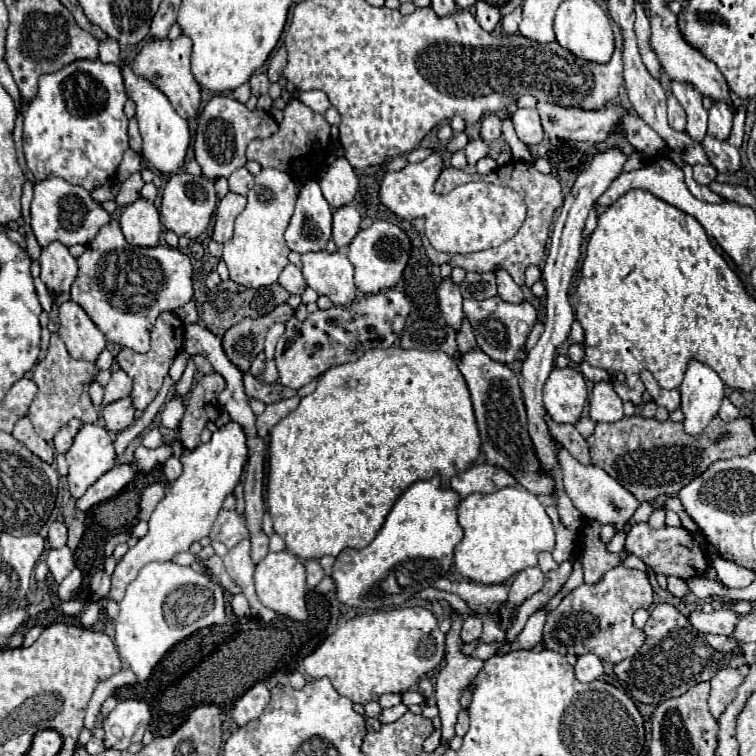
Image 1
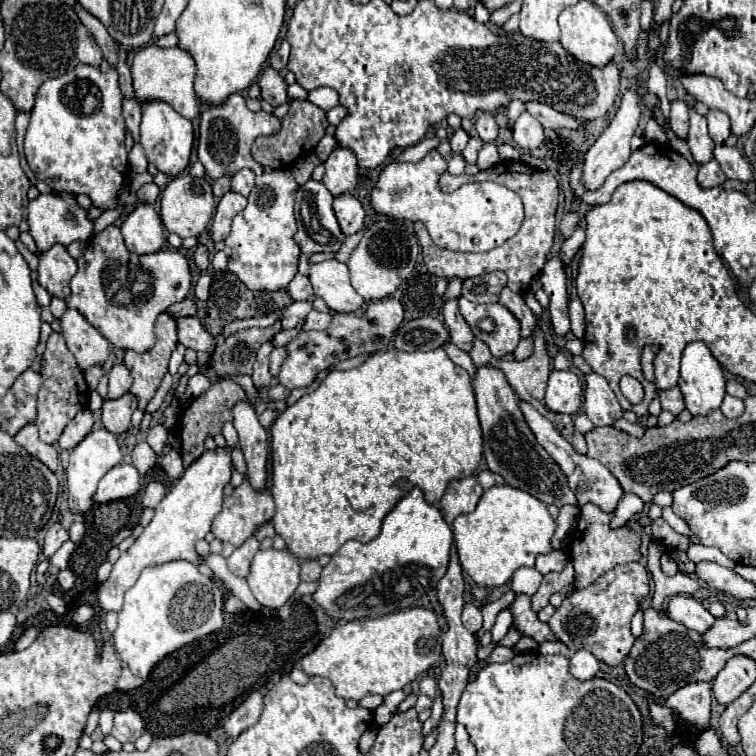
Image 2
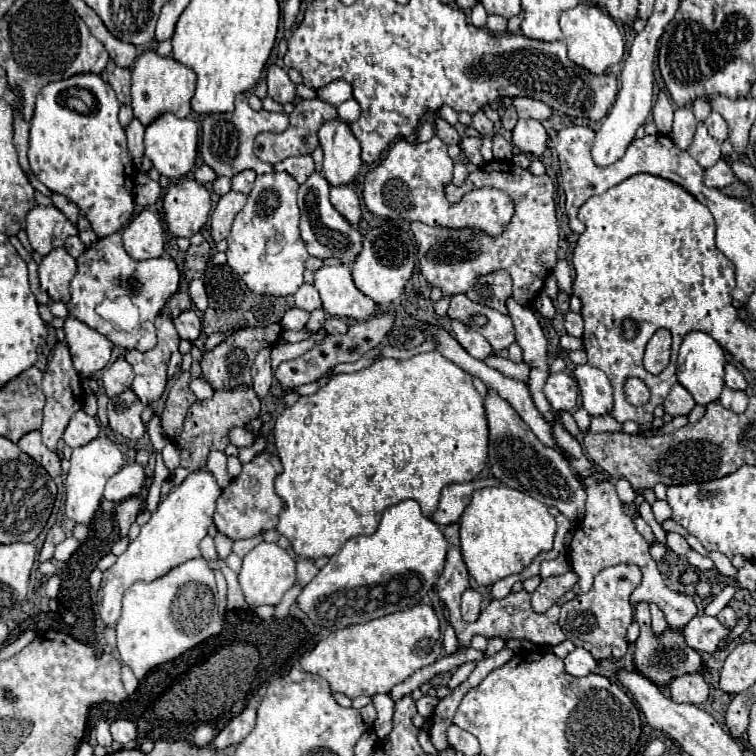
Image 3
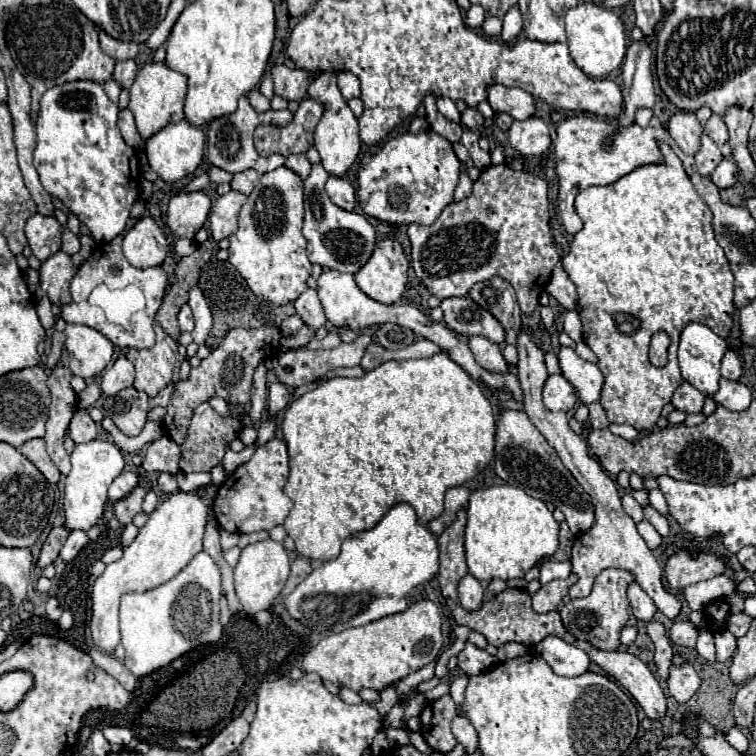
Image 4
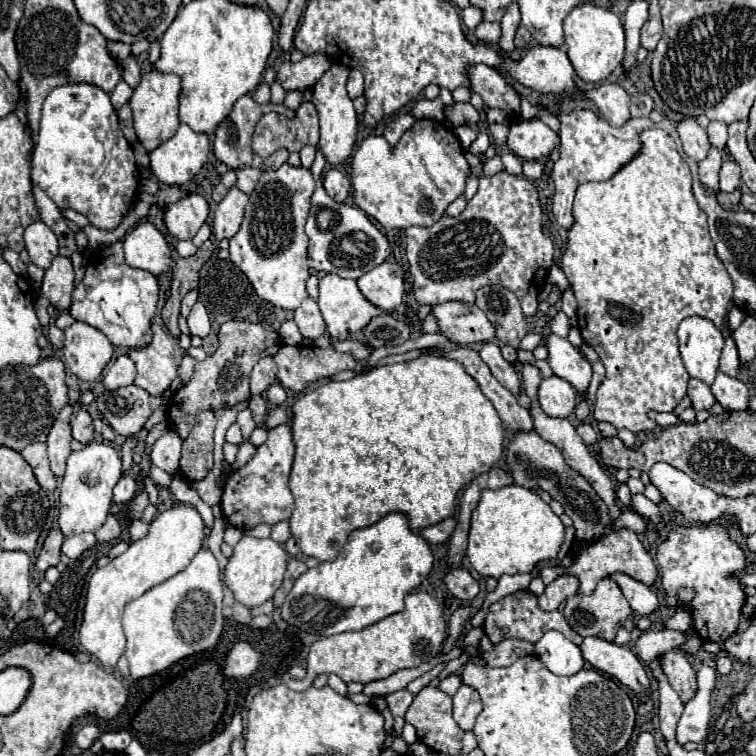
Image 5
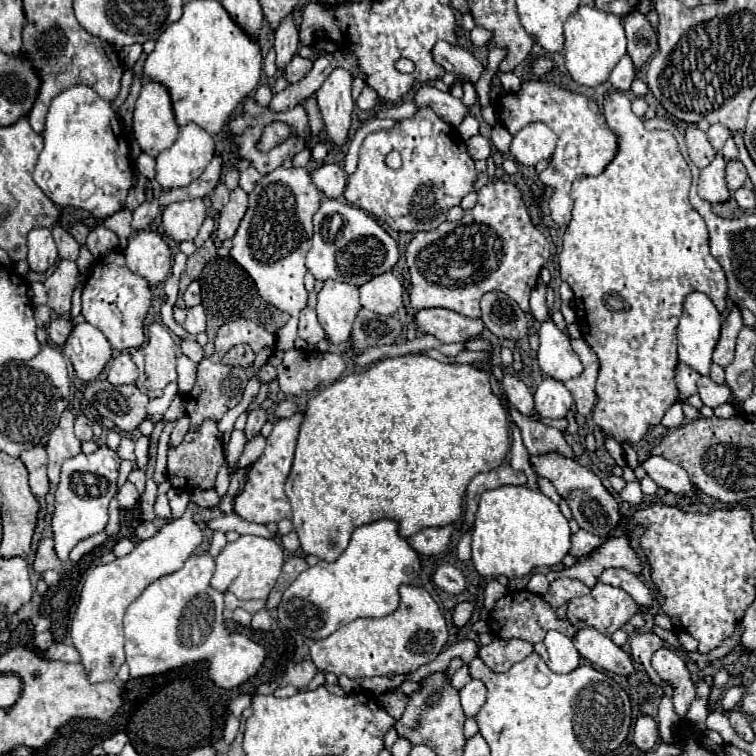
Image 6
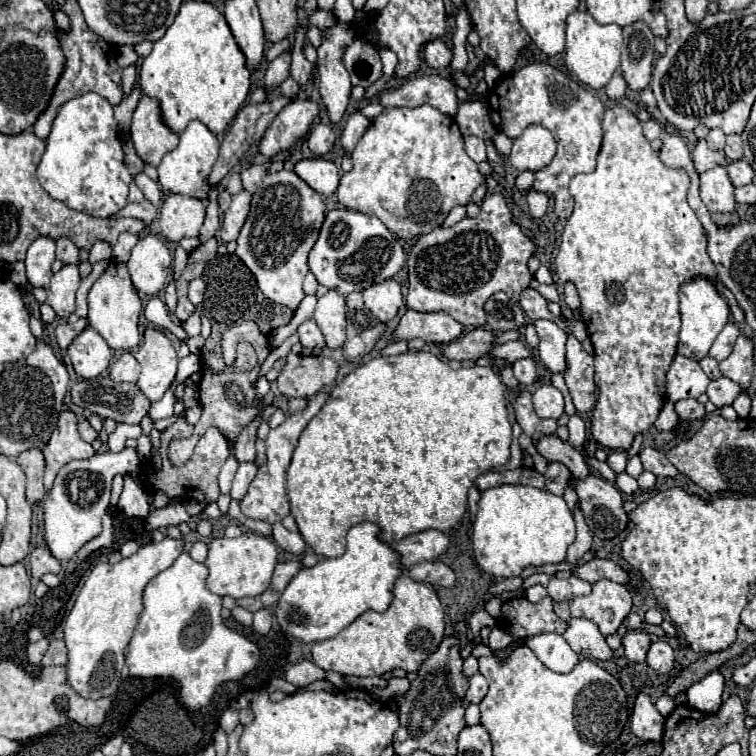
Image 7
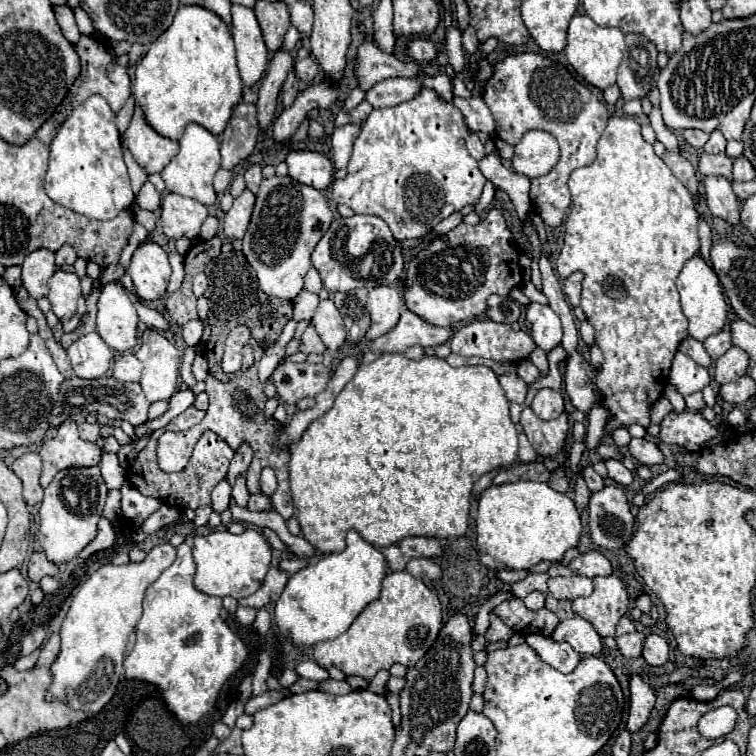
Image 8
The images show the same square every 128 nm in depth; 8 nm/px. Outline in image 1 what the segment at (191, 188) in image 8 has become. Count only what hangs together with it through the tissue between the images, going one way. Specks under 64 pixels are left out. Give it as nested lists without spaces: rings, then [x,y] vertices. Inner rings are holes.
[[[130,66],[122,68],[124,84],[126,84],[126,94],[136,102],[136,118],[140,124],[140,134],[142,134],[142,154],[148,162],[150,168],[158,170],[160,174],[174,174],[184,166],[186,160],[186,150],[190,146],[190,130],[188,122],[176,114],[172,108],[170,100],[148,80],[136,76]]]

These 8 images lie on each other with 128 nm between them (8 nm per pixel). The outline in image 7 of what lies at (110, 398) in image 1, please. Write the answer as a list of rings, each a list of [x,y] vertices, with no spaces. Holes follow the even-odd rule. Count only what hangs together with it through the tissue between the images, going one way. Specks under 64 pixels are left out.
[[[122,352],[112,364],[110,362],[108,374],[116,382],[130,382],[130,384],[136,384],[138,386],[137,380],[140,376],[138,360],[130,352]]]

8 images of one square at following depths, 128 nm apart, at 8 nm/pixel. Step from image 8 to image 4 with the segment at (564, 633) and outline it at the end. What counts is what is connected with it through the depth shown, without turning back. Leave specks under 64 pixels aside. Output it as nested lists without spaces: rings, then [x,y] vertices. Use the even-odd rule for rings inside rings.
[[[576,640],[574,644],[584,650],[588,654],[588,658],[592,662],[596,662],[604,672],[614,676],[618,680],[618,684],[622,684],[636,698],[636,702],[644,708],[644,712],[646,712],[646,716],[650,720],[660,720],[664,716],[664,712],[666,712],[666,696],[664,696],[658,680],[650,672],[650,668],[638,656],[628,654],[628,652],[620,652],[620,650],[610,650],[610,652],[608,650],[598,650],[596,646],[590,646],[590,642],[583,640]]]

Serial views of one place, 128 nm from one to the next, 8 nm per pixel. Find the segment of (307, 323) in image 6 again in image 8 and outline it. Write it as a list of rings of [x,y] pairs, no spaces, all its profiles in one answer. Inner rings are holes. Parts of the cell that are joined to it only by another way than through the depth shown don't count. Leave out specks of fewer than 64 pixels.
[[[310,324],[306,330],[304,330],[304,334],[302,334],[302,338],[300,338],[300,352],[304,352],[304,354],[324,354],[324,350],[326,350],[326,346],[324,346],[324,342],[320,340],[320,336],[316,334],[316,330],[314,330],[314,326]]]

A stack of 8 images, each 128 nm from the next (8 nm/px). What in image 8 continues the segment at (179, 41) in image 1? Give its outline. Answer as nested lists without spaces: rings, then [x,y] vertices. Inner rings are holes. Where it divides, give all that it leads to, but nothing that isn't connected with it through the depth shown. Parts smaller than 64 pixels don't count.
[[[140,108],[134,110],[132,122],[130,122],[128,130],[122,134],[122,142],[130,150],[134,160],[148,174],[162,172],[164,166],[174,158],[174,154],[178,154],[178,142],[168,140],[168,138],[160,136],[158,132],[154,132],[146,124]]]

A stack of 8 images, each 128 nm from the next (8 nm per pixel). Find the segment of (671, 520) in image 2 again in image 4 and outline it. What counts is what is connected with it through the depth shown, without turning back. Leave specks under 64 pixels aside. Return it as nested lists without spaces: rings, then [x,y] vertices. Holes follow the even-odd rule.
[[[650,490],[648,496],[650,496],[650,506],[652,506],[652,508],[656,508],[660,514],[668,514],[666,498],[664,498],[664,494],[662,494],[660,490]]]

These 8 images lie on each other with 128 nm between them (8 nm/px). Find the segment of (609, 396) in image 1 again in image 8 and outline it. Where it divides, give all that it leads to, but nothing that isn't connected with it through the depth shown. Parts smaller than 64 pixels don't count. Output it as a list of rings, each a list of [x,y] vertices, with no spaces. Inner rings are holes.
[[[530,302],[526,306],[526,320],[532,324],[530,328],[532,340],[544,352],[552,350],[556,344],[562,342],[562,324],[554,310],[550,310],[550,306]]]

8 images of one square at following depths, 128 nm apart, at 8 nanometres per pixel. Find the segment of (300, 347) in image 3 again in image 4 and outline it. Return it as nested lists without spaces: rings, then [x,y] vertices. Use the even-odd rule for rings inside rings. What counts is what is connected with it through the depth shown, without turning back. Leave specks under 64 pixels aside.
[[[330,332],[324,340],[312,340],[308,344],[308,348],[312,348],[312,350],[316,350],[316,348],[336,348],[340,342],[342,342],[340,336],[336,332]]]

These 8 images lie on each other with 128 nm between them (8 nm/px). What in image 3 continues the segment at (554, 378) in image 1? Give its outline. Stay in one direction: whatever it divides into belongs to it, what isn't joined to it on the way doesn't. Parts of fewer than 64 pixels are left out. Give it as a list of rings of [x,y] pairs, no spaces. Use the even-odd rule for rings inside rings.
[[[560,372],[560,374],[550,374],[546,384],[544,384],[544,394],[548,402],[552,404],[554,410],[566,410],[574,412],[578,406],[578,384],[572,376]]]

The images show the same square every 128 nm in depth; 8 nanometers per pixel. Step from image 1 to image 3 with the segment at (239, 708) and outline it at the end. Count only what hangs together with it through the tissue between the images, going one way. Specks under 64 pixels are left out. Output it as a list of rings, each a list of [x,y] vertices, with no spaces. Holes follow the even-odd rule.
[[[246,708],[240,716],[236,716],[228,726],[224,727],[224,730],[214,738],[214,748],[216,750],[222,750],[222,748],[228,748],[232,744],[238,744],[242,742],[254,728],[256,724],[256,710],[254,708]]]

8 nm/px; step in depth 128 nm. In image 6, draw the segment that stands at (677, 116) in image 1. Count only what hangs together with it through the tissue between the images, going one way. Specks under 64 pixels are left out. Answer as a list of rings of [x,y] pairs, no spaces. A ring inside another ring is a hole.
[[[690,124],[686,130],[686,144],[688,144],[690,158],[698,168],[706,168],[716,156],[716,150],[710,146],[706,138],[706,132],[702,132],[694,124]]]

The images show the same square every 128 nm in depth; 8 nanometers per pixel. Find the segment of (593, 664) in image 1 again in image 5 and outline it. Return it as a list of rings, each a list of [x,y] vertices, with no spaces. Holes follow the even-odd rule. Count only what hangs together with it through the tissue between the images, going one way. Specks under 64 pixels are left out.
[[[556,630],[546,632],[534,644],[534,654],[556,676],[572,676],[584,666],[580,648],[572,644],[564,634],[558,634]]]

